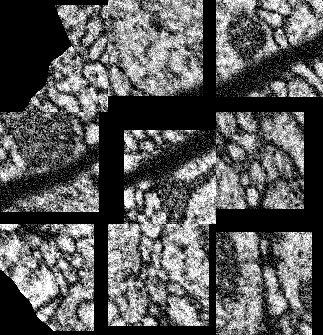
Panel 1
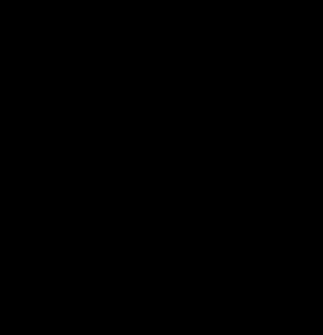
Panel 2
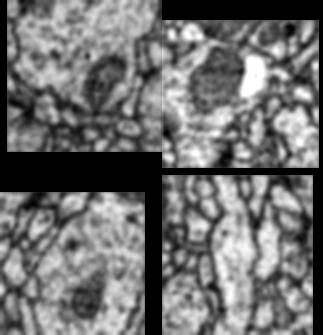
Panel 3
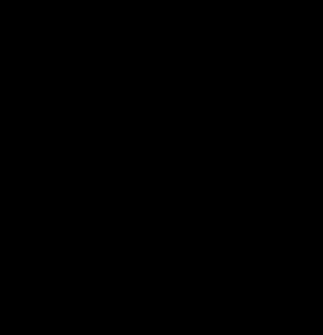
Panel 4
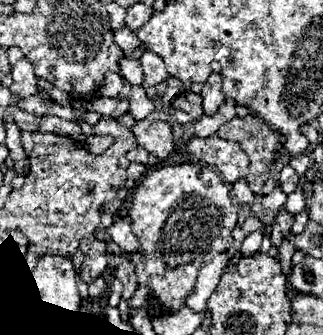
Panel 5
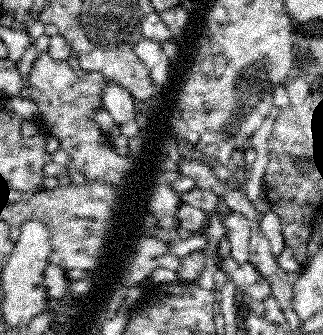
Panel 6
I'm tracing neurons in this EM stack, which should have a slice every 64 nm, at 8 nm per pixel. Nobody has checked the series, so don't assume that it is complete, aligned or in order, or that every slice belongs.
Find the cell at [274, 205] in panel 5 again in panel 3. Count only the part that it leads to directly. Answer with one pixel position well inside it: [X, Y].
[209, 208]

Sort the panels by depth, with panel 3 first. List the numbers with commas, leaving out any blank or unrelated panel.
3, 1, 6, 5

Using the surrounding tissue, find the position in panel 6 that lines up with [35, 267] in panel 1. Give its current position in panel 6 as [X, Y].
[35, 158]

